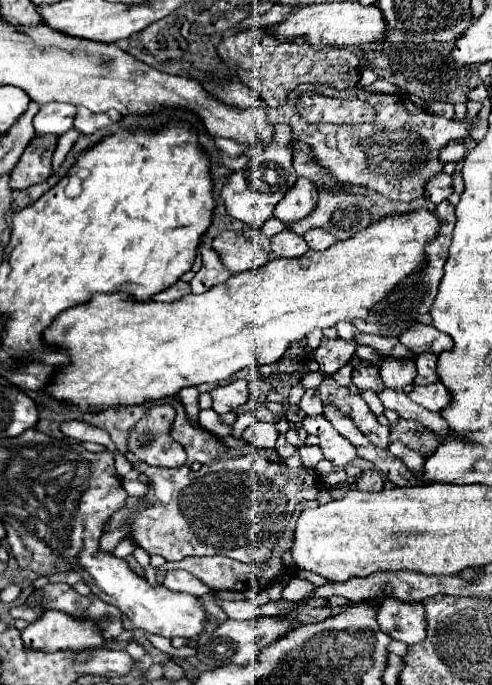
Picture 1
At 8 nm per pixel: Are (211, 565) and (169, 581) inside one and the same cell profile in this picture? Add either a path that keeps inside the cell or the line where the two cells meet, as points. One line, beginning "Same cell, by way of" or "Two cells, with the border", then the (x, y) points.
Two cells, with the border (166, 573), (172, 570), (185, 570), (186, 572), (193, 574), (193, 577), (199, 578), (205, 585), (208, 585), (209, 589), (215, 589), (216, 592)

